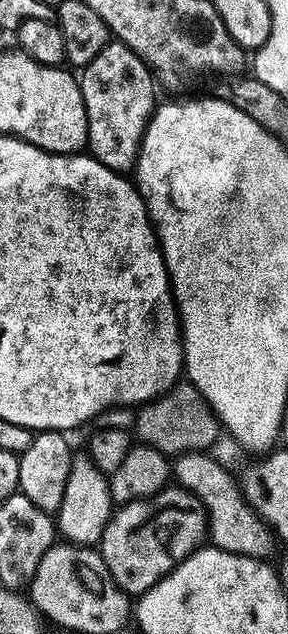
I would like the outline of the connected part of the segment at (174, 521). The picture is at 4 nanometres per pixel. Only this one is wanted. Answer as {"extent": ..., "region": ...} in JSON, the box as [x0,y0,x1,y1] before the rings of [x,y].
{"extent":[99,487,208,595],"region":[[[165,487],[160,493],[151,497],[142,497],[136,501],[128,501],[126,505],[114,510],[102,539],[99,550],[106,566],[109,567],[113,579],[128,595],[142,595],[155,586],[167,573],[172,573],[190,553],[204,544],[208,536],[207,512],[203,505],[188,489],[182,487]]]}

